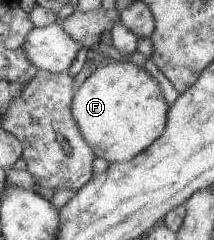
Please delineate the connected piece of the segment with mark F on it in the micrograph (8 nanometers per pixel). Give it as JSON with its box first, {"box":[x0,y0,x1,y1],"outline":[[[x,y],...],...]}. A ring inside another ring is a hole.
{"box":[71,58,168,164],"outline":[[[122,58],[116,62],[92,71],[83,83],[74,90],[71,98],[71,115],[82,138],[89,144],[95,158],[104,159],[108,164],[130,160],[151,142],[154,142],[166,122],[168,104],[162,97],[158,82],[144,68],[140,68],[138,58]]]}

